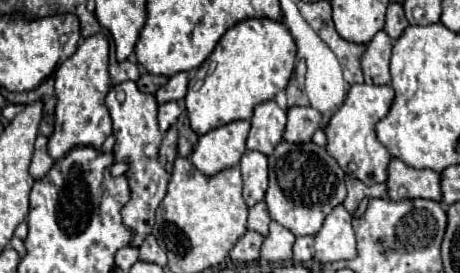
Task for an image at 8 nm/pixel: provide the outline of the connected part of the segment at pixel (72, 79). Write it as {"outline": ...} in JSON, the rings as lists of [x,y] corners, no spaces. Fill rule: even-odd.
{"outline":[[[97,32],[77,46],[75,54],[69,56],[53,74],[55,78],[55,124],[49,136],[47,148],[53,158],[63,158],[71,146],[101,146],[111,134],[111,116],[105,106],[105,96],[111,88],[109,80],[109,40],[103,32]]]}

